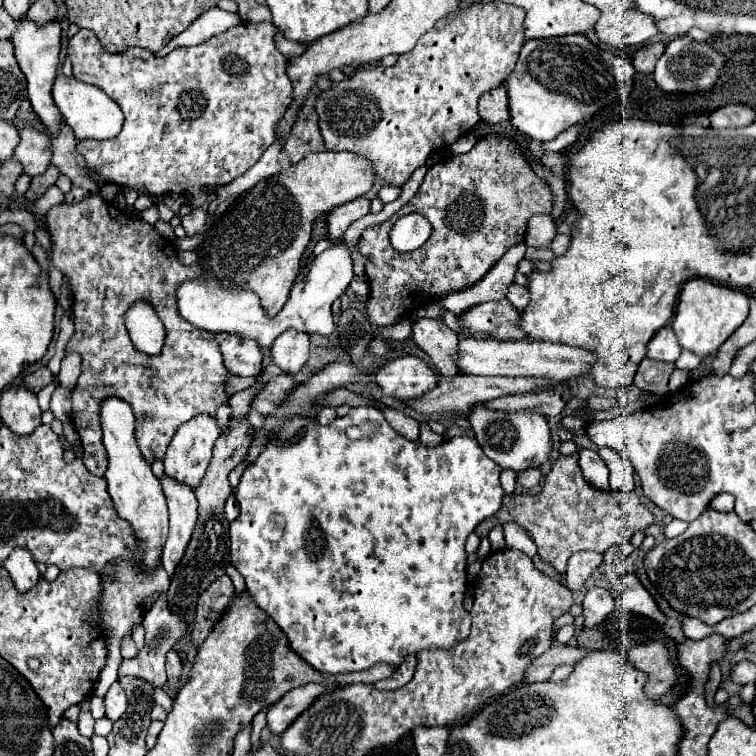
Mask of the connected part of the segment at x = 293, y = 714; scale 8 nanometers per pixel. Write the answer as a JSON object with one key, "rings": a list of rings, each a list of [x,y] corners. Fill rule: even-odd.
{"rings":[[[304,685],[304,687],[298,687],[298,689],[292,689],[288,691],[280,701],[276,701],[270,711],[268,711],[268,721],[266,721],[266,727],[274,733],[274,735],[280,735],[318,695],[322,695],[324,691],[328,689],[334,689],[336,685]]]}

